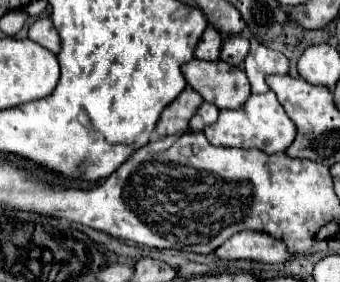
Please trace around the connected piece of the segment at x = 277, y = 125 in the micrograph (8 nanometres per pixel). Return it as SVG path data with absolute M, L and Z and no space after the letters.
M272 90L266 94L250 94L246 104L238 110L220 110L218 120L204 130L206 138L214 146L240 146L240 148L258 148L268 154L284 152L286 146L294 140L296 128L292 120L286 116L284 108L278 104Z

